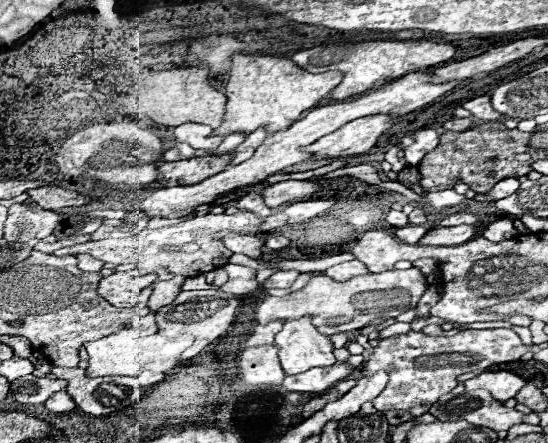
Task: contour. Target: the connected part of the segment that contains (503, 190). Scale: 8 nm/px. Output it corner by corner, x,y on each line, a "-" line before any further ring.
505,178
505,180
501,180
501,182
493,188
493,192
477,194
475,200
479,200
479,202
495,202
495,200
499,200
499,198
505,198
505,196
513,194
517,188
519,188
519,180
517,180
517,178

